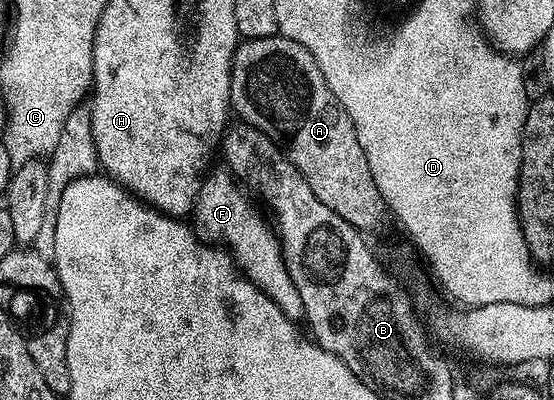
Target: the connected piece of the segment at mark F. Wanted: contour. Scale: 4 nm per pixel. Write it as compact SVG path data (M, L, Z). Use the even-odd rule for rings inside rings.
M226 169L214 170L204 177L199 189L193 211L194 229L200 238L226 247L243 277L261 288L261 292L270 296L290 318L302 319L305 313L301 292L297 292L297 284L293 284L293 276L289 276L287 271L283 259L283 243L280 242L278 233L273 229L272 223L270 226L251 207L250 200L238 190L236 179Z

